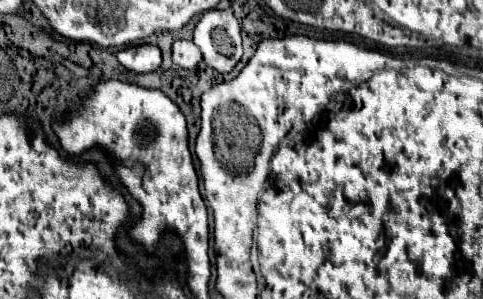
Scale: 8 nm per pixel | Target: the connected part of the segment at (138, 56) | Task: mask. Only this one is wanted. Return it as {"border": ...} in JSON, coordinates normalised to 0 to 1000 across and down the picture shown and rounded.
{"border":[[[317,147],[271,154],[242,174],[242,201],[251,221],[275,241],[317,241],[333,214],[333,167]]]}

